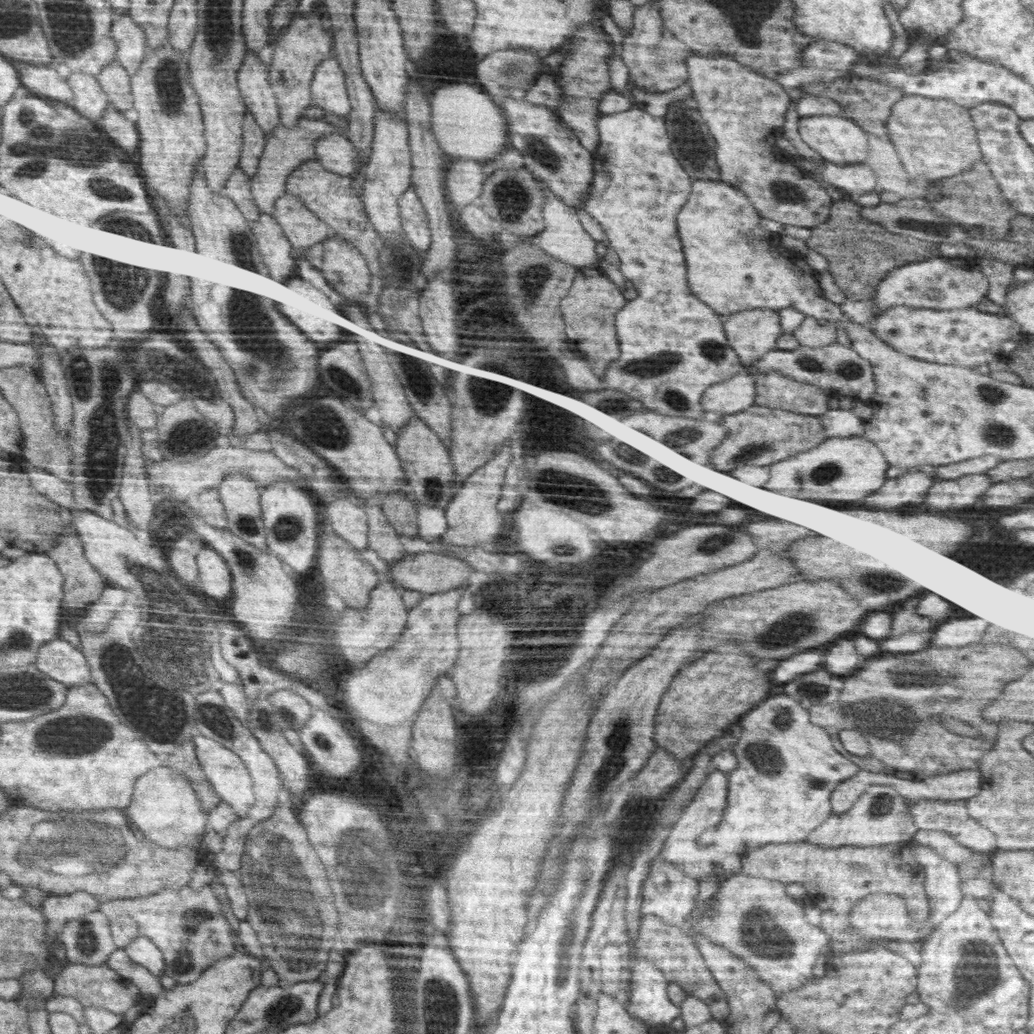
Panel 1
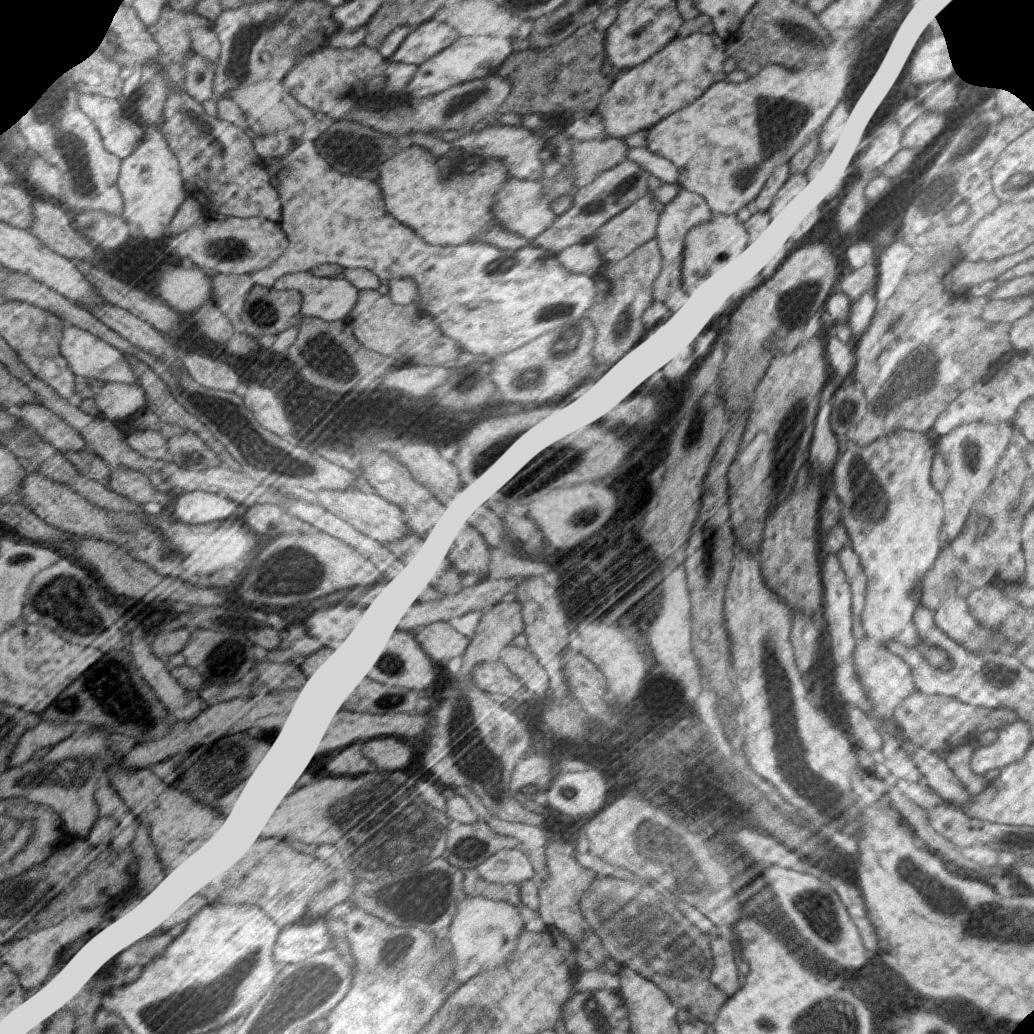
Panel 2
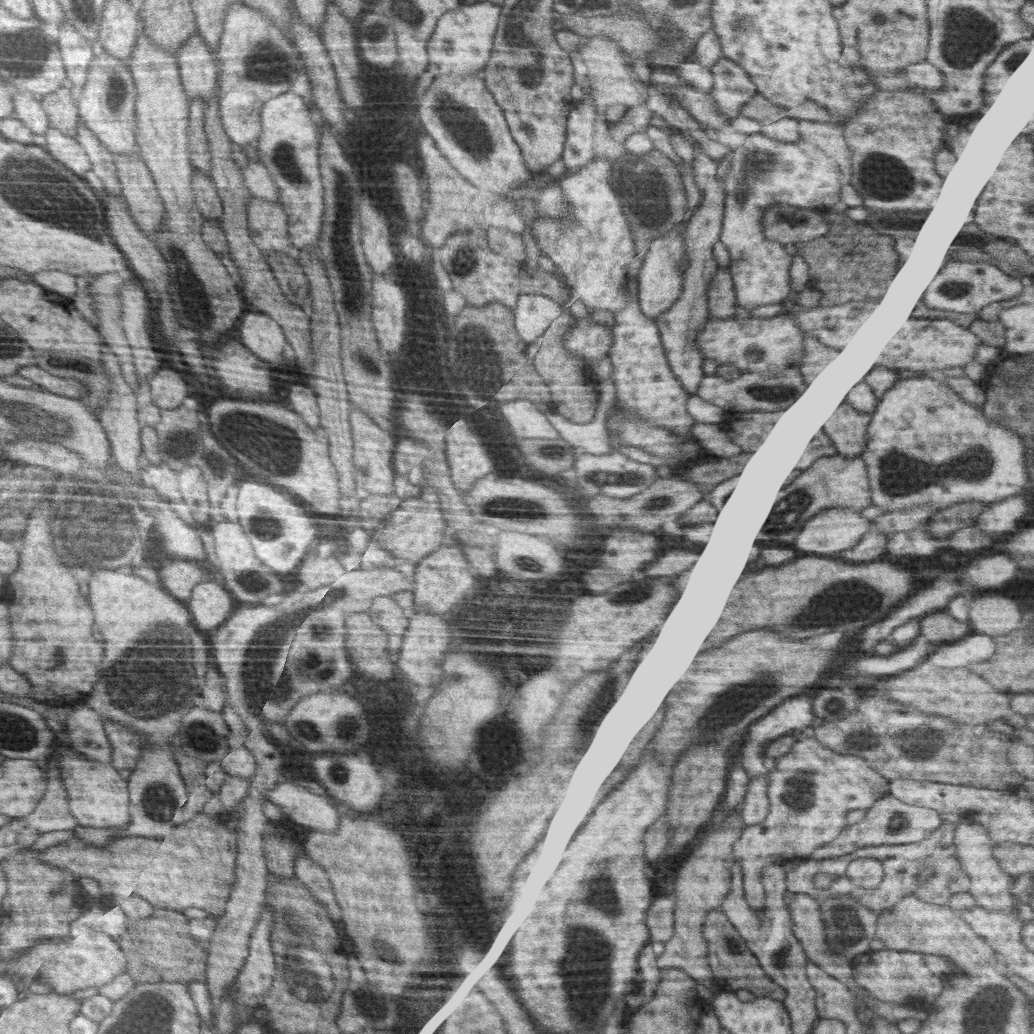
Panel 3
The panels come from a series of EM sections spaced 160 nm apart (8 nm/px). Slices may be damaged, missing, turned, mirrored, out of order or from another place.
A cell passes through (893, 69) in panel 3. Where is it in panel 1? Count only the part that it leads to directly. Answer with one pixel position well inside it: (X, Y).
(936, 6)

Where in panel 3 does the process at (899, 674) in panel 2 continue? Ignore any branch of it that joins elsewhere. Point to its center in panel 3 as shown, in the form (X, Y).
(705, 880)

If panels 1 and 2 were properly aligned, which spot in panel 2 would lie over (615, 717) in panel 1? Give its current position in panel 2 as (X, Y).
(737, 598)

